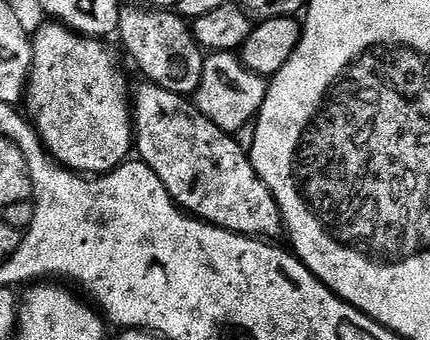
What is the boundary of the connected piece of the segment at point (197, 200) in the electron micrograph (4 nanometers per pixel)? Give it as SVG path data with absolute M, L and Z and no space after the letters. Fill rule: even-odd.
M157 84L141 85L134 92L134 148L181 209L216 228L243 236L272 240L281 235L280 207L254 170L247 149L204 116L189 97L162 90Z

